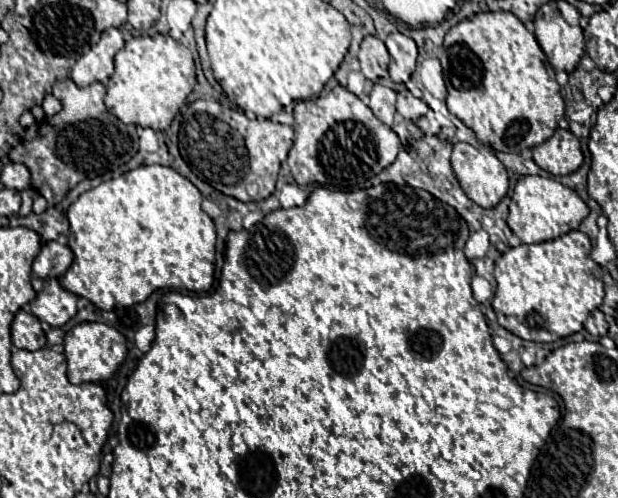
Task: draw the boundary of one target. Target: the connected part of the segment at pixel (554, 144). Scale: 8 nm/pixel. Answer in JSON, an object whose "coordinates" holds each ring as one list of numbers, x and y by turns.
{"coordinates":[[556,129,552,139,532,149,532,159,552,175,570,175,582,165,580,141,568,129]]}

